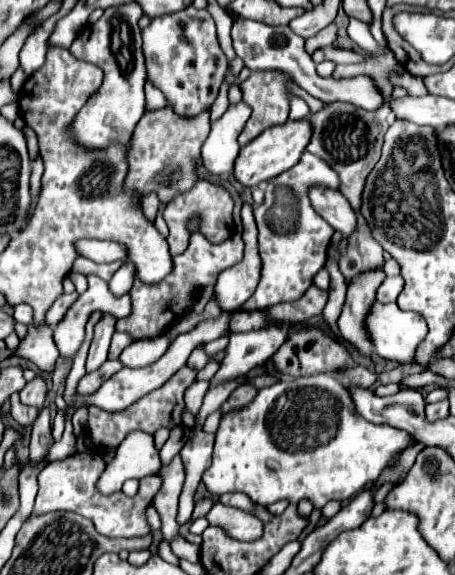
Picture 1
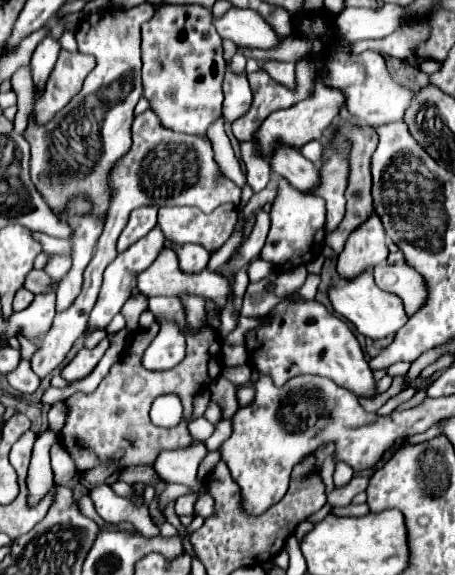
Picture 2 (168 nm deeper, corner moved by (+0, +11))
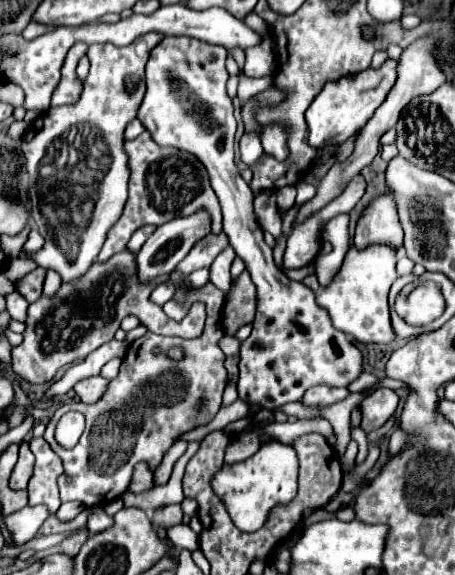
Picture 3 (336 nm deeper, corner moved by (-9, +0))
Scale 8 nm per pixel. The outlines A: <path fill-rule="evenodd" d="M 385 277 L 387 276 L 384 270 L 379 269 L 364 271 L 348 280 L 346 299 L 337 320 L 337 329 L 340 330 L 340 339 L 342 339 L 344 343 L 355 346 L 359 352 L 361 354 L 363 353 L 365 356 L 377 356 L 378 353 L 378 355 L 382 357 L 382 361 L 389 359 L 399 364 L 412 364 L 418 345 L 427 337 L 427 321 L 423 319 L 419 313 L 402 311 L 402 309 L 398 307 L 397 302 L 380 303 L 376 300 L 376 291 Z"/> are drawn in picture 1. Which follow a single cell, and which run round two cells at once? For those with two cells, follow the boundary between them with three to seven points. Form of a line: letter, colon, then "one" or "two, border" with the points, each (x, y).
A: two, border (376, 301), (369, 307), (363, 325), (372, 345), (373, 354)

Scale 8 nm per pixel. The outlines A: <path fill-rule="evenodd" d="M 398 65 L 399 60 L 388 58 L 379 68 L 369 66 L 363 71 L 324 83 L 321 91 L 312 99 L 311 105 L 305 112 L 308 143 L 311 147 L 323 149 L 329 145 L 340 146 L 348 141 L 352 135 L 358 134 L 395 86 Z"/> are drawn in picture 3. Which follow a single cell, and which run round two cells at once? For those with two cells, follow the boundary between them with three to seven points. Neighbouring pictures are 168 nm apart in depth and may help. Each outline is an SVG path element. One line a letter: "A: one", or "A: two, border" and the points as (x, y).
A: one

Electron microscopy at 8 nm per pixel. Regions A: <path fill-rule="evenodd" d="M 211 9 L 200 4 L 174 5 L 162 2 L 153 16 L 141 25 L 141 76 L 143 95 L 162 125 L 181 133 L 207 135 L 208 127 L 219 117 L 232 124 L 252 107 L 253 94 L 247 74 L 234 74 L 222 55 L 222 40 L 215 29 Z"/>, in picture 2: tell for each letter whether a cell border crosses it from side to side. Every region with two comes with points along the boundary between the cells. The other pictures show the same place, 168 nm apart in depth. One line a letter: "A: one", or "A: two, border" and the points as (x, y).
A: two, border (227, 67), (222, 80), (223, 99), (221, 116)

